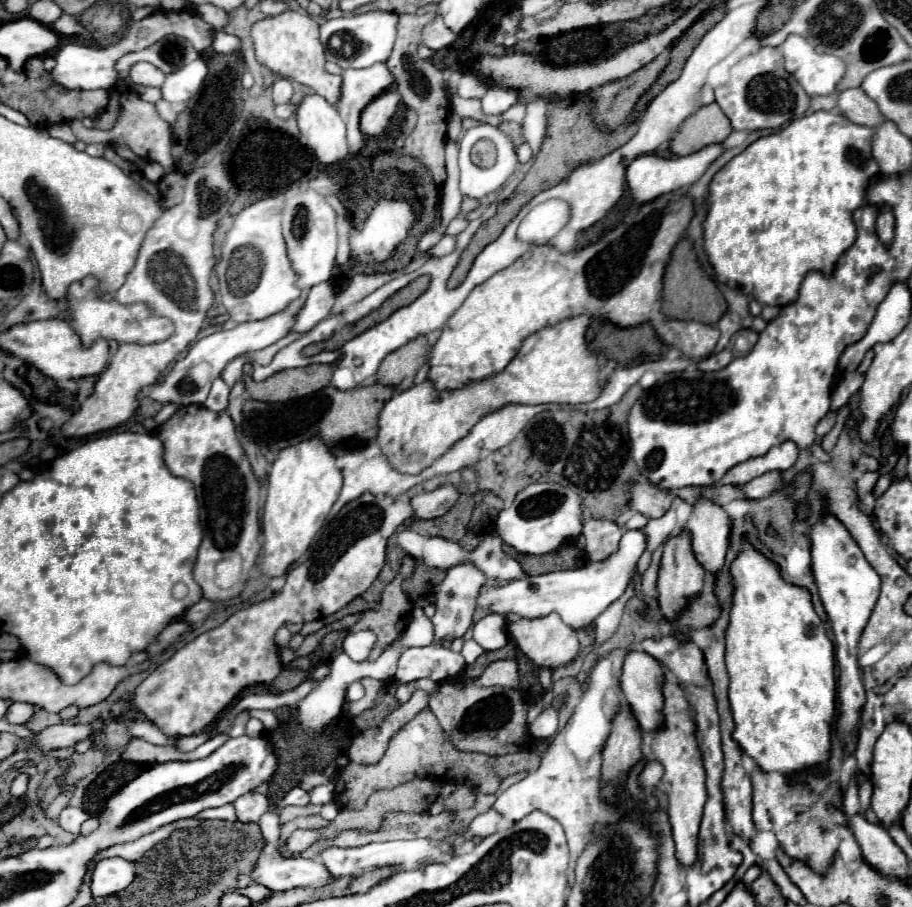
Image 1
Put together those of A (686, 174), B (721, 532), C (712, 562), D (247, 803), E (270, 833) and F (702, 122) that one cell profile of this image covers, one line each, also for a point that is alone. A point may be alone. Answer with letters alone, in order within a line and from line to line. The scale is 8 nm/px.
A
B C
D
E
F

